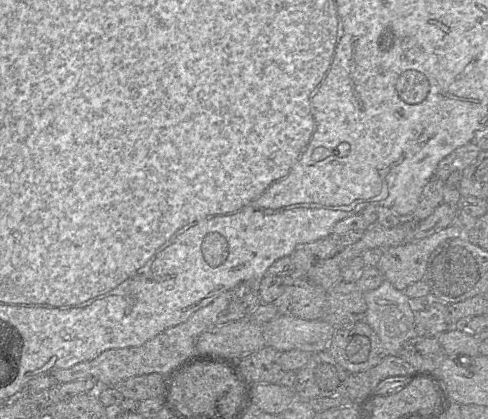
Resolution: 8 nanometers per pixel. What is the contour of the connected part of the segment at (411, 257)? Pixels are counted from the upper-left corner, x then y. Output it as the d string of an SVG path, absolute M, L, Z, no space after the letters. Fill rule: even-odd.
M450 225L421 240L384 248L377 268L385 280L404 291L411 284L424 279L429 258L442 242L464 235L463 231Z

